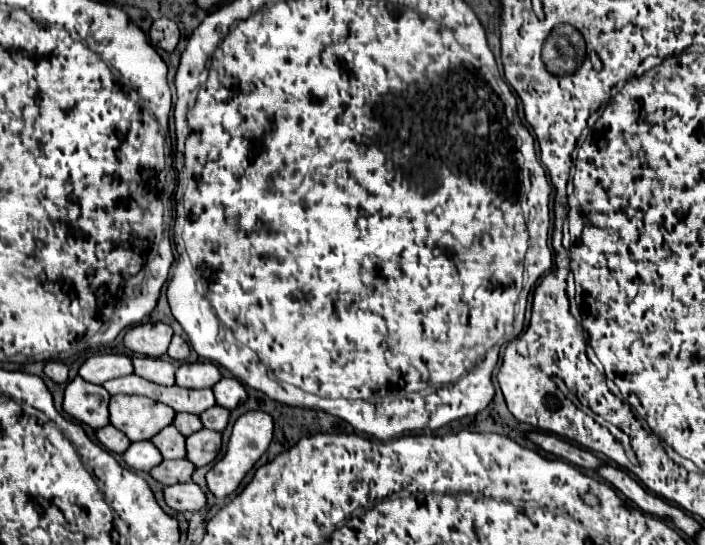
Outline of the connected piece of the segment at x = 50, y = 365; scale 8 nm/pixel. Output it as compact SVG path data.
M46 362L44 374L46 374L50 380L58 382L58 384L68 380L68 368L66 368L64 364L60 364L60 362Z

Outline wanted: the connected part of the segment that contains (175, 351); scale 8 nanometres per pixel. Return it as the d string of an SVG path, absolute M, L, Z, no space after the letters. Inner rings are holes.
M174 336L166 354L168 354L168 358L172 358L172 360L186 360L188 354L190 354L190 348L188 348L188 344L186 344L184 338Z

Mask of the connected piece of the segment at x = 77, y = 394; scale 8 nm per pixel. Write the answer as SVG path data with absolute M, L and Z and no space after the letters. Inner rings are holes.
M76 376L74 380L68 382L64 390L64 402L62 410L74 418L80 424L86 424L90 428L100 428L110 424L108 418L108 400L110 396L102 386L90 384Z

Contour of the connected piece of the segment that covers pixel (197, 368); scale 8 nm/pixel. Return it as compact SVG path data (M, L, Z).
M186 362L176 370L176 386L184 388L212 388L222 378L212 362Z

